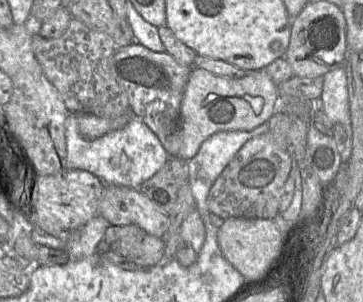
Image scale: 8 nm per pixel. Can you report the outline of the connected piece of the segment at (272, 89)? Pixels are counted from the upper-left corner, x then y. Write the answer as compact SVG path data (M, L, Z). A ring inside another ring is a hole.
M192 68L180 106L181 146L176 157L189 161L201 144L215 133L253 130L268 122L278 104L277 85L264 69L248 72L242 78L226 78Z

